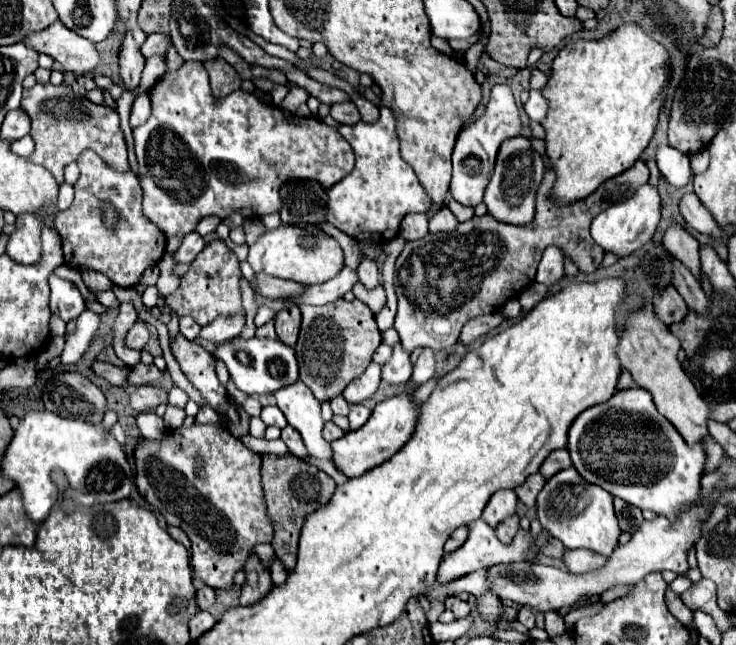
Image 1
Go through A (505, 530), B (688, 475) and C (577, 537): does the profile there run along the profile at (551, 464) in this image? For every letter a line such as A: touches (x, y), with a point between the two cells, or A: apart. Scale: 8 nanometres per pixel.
A: apart
B: touches (569, 456)
C: touches (559, 471)

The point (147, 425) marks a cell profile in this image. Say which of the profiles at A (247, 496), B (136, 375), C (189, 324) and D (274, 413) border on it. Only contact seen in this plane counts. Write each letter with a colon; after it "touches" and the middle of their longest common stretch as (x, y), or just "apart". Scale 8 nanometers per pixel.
A: touches (154, 438)
B: apart
C: apart
D: apart

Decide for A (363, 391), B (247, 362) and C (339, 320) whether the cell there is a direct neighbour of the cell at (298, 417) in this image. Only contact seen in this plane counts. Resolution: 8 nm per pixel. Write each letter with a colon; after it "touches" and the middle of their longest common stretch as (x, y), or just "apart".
A: apart
B: touches (285, 385)
C: touches (311, 390)

